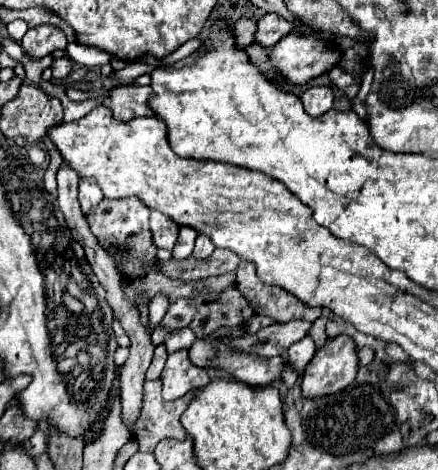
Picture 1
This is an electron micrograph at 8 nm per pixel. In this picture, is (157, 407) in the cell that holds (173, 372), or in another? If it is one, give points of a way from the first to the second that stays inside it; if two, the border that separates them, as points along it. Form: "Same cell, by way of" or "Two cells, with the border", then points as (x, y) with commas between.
Two cells, with the border (160, 379), (162, 382), (162, 397), (166, 401), (182, 398), (187, 392), (192, 391)

